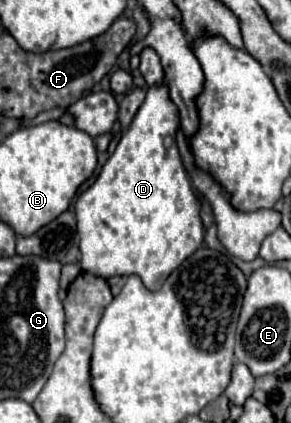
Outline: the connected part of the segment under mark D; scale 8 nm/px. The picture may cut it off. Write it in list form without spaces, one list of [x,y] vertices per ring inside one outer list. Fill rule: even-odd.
[[[146,46],[140,52],[140,72],[148,82],[146,100],[136,112],[130,128],[118,142],[114,154],[102,166],[96,182],[80,194],[76,200],[76,220],[80,236],[80,268],[88,274],[100,276],[104,280],[112,276],[140,276],[142,284],[156,292],[162,288],[164,280],[176,270],[204,240],[204,226],[200,220],[200,204],[192,192],[188,174],[182,166],[174,132],[178,124],[178,108],[170,102],[168,90],[162,84],[162,66],[154,48]]]

